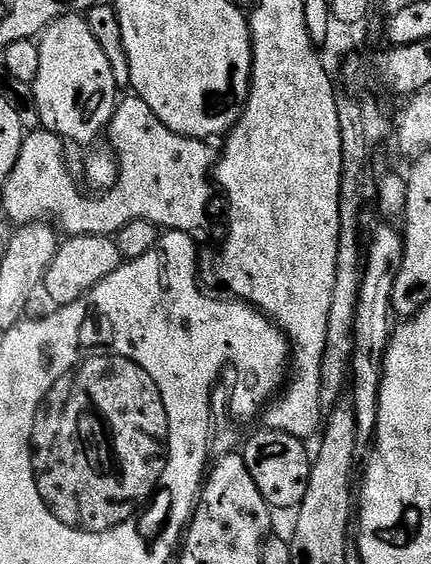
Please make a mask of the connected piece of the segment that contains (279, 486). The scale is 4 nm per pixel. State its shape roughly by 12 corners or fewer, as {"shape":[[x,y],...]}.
{"shape":[[260,430],[242,448],[273,509],[299,508],[313,457],[285,432]]}

